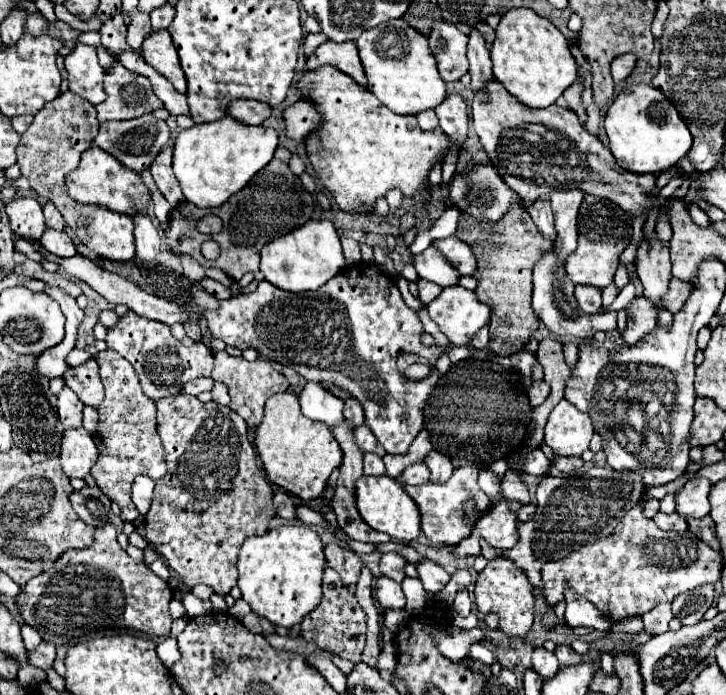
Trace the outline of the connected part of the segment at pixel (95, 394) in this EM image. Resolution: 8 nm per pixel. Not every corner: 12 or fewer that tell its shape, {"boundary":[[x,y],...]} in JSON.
{"boundary":[[93,359],[75,367],[65,383],[85,405],[99,407],[105,389]]}

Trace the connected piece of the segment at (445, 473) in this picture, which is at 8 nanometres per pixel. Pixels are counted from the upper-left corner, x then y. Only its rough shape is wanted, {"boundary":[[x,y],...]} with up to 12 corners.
{"boundary":[[431,451],[425,463],[431,483],[445,483],[453,475],[451,459]]}

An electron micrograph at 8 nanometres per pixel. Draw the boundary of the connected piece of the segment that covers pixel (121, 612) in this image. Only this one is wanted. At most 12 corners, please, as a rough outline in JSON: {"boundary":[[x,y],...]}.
{"boundary":[[117,543],[65,551],[17,607],[57,647],[169,635],[171,587]]}

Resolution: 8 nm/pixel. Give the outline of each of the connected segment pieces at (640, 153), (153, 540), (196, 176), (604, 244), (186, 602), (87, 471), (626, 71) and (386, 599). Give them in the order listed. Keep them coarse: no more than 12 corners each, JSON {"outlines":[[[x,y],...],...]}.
{"outlines":[[[627,85],[605,115],[625,171],[661,173],[691,149],[673,103]],[[159,399],[145,539],[225,597],[275,517],[235,411]],[[233,117],[177,135],[189,203],[219,207],[261,171],[277,131]],[[587,195],[565,271],[607,287],[631,241],[631,215]],[[189,593],[183,597],[187,617],[211,611],[211,601],[201,601]],[[67,429],[61,465],[67,477],[85,479],[97,461],[89,431]],[[625,53],[613,59],[611,75],[617,85],[635,68],[637,57]],[[389,577],[375,581],[381,609],[403,609],[405,593]]]}

